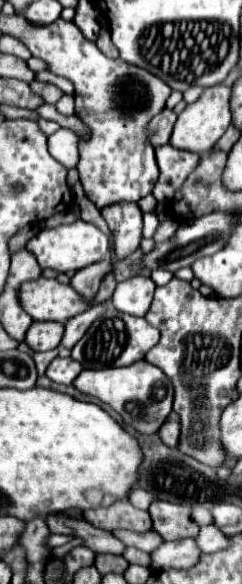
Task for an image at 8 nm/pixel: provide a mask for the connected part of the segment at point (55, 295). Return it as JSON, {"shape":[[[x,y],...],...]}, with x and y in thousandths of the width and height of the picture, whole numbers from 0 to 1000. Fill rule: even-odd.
{"shape":[[[190,474],[91,485],[74,495],[74,515],[140,550],[264,553],[364,529],[364,522],[289,488],[256,488],[231,478]]]}

